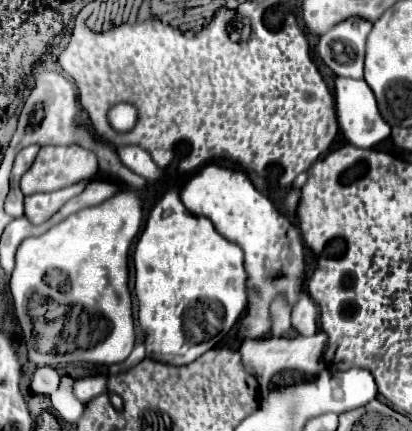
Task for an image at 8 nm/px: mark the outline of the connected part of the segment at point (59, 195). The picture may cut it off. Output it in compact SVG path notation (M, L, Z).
M87 178L79 184L71 184L67 188L55 190L55 192L47 192L47 194L31 194L25 198L25 216L33 222L33 224L43 224L45 220L49 220L69 198L77 196L79 192L83 192L83 188L95 178Z

